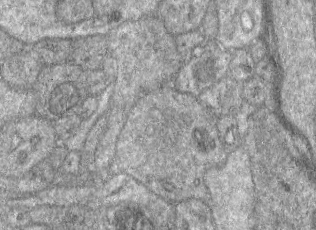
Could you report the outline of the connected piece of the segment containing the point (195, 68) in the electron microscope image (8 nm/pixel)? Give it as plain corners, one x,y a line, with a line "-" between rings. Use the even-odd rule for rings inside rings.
206,40
192,58
180,68
172,81
172,86
180,92
198,97
202,91
228,75
231,59
231,51
221,47
215,40

